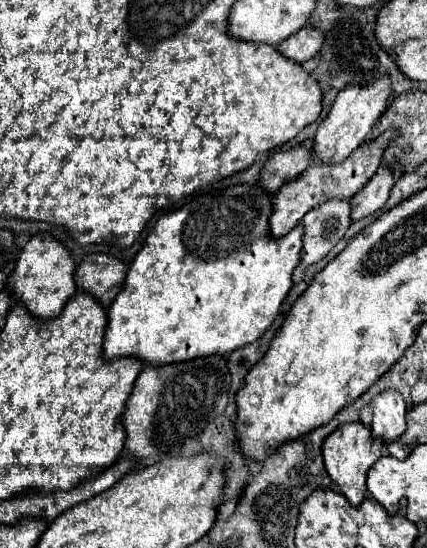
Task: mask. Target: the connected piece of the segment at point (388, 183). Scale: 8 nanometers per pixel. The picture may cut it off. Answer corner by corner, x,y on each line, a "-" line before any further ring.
380,167
376,171
376,175
370,179
368,185
364,185
364,189
360,189
354,197
352,197
352,219
362,219
374,211
378,211
386,199
390,197
390,191
394,187
394,177
392,171
388,171
388,167

